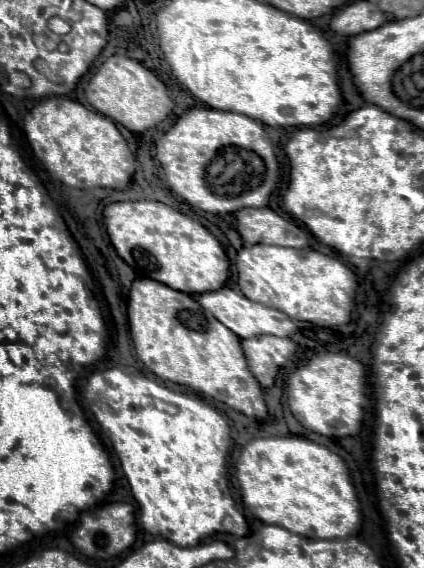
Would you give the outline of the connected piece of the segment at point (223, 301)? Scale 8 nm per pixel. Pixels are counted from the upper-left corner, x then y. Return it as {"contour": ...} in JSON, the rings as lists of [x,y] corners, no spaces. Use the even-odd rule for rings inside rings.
{"contour":[[[220,288],[214,292],[204,292],[196,296],[196,302],[210,310],[226,328],[230,328],[236,336],[240,338],[252,338],[252,336],[260,336],[260,334],[274,334],[274,336],[292,336],[296,332],[296,324],[280,310],[276,308],[268,308],[264,304],[252,302],[246,296],[234,292],[232,288]]]}

